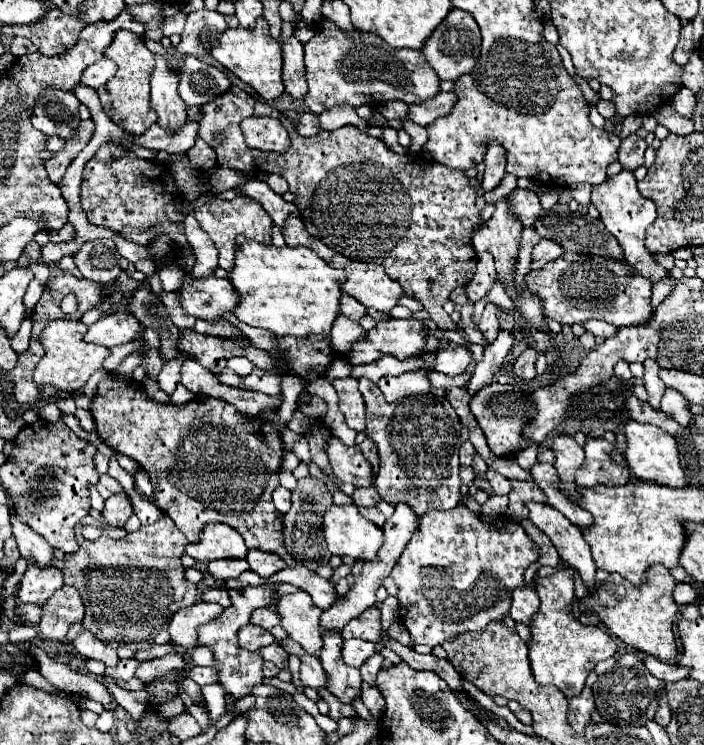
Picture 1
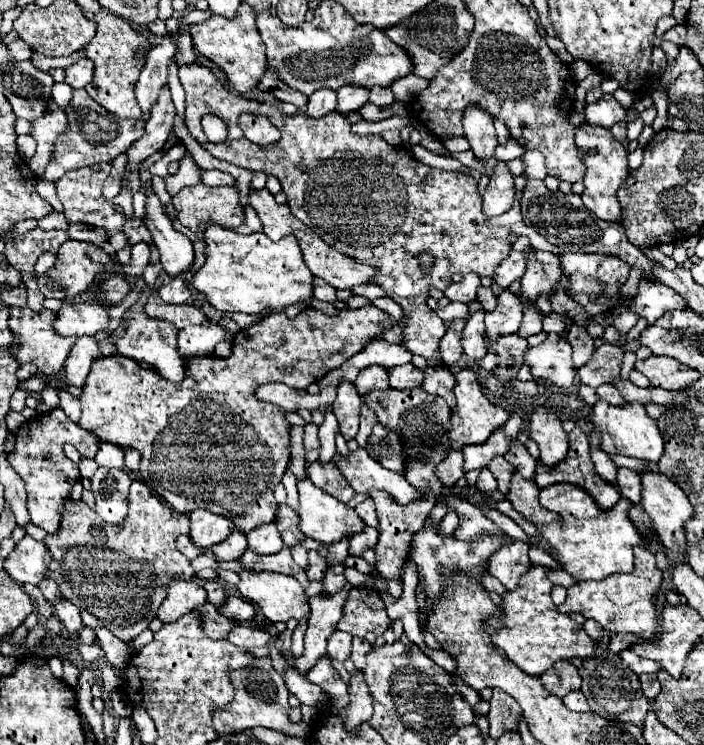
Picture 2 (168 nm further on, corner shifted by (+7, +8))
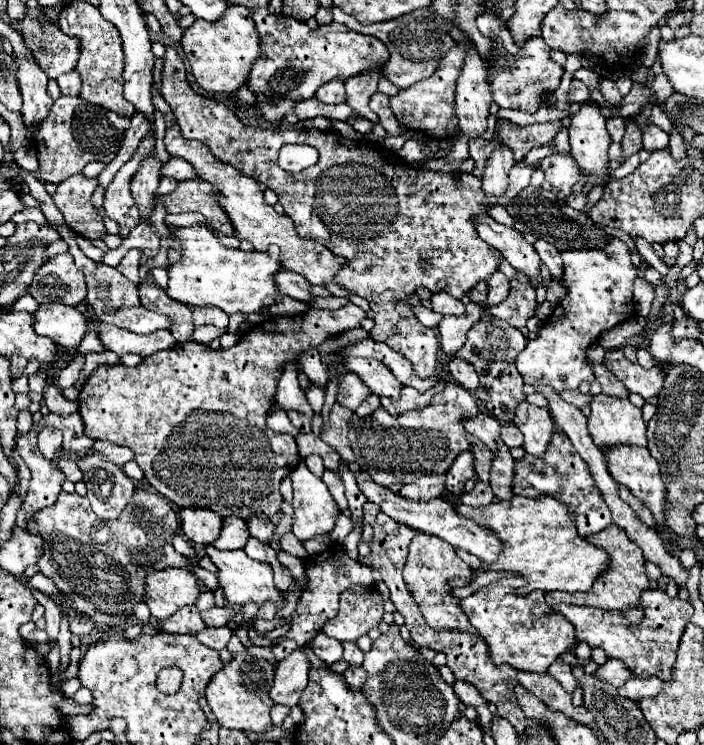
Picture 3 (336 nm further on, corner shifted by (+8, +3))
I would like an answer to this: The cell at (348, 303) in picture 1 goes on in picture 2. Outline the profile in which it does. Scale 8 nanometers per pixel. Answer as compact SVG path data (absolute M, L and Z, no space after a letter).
M315 278L313 280L313 296L319 300L325 300L325 302L335 302L335 288L325 284L325 280L321 280L321 278Z

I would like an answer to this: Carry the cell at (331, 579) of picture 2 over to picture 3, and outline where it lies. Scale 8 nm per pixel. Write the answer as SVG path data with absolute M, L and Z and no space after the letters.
M330 545L324 553L314 555L310 559L304 561L306 565L306 577L308 577L308 585L302 591L302 597L298 601L296 607L296 617L290 621L292 627L290 631L284 635L286 639L294 639L300 647L308 645L312 641L312 637L322 629L322 625L336 617L338 613L338 599L340 593L350 589L352 585L374 585L374 577L372 577L372 567L362 565L358 561L352 561L344 549L340 545Z

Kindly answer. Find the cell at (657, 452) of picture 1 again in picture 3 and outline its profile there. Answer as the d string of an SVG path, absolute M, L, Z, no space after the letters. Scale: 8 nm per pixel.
M598 393L594 395L590 407L592 413L588 417L588 431L598 449L604 451L620 445L648 447L642 411L628 399L616 399Z

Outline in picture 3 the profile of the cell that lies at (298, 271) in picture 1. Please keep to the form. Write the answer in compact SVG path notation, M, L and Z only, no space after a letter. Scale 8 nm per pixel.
M206 225L182 227L176 233L182 247L182 259L168 269L166 295L174 301L196 307L218 307L224 313L258 313L276 303L280 289L276 289L274 275L282 269L280 251L276 245L266 253L242 251L224 247Z

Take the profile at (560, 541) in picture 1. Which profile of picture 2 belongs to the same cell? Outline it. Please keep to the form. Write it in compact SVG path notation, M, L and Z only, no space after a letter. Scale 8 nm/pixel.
M515 470L513 476L511 476L509 492L505 494L505 498L529 522L533 522L533 524L551 524L553 520L557 520L557 516L553 516L553 512L549 512L549 510L541 508L541 504L537 504L537 492L539 492L537 484L533 484L533 480L525 480Z

